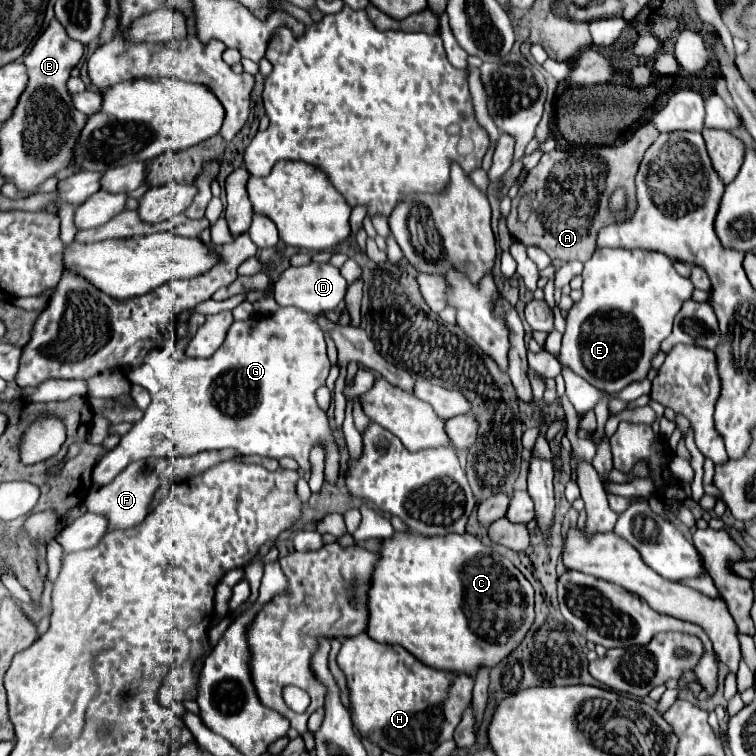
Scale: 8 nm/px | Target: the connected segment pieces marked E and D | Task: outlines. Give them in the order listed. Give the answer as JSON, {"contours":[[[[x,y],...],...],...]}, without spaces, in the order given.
{"contours":[[[[598,248],[594,256],[584,262],[584,296],[566,316],[566,332],[562,338],[560,364],[572,368],[578,376],[588,380],[598,390],[616,394],[632,382],[644,380],[652,368],[652,358],[660,352],[660,342],[672,332],[672,322],[684,300],[694,292],[694,284],[682,278],[672,260],[660,252],[626,250],[626,248]]],[[[312,262],[308,266],[286,268],[282,276],[274,282],[274,298],[280,306],[298,306],[298,308],[304,308],[306,312],[320,314],[320,312],[336,308],[344,300],[346,288],[348,288],[348,282],[344,280],[338,268],[334,268],[332,264]]]]}

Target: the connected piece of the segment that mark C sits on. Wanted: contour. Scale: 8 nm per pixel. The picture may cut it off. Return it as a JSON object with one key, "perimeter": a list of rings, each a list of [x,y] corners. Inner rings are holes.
{"perimeter":[[[396,532],[392,538],[384,540],[384,548],[380,550],[380,562],[376,566],[376,572],[372,576],[372,592],[370,592],[370,622],[368,622],[368,636],[372,636],[378,642],[386,642],[386,644],[400,644],[404,646],[410,654],[414,654],[420,662],[424,662],[430,668],[438,668],[438,670],[448,670],[454,674],[468,674],[468,676],[476,676],[476,672],[480,668],[494,668],[498,666],[504,658],[508,658],[514,648],[518,648],[524,640],[524,636],[530,632],[532,624],[534,624],[534,588],[532,584],[526,580],[526,576],[506,558],[500,556],[498,552],[494,552],[494,548],[484,548],[486,544],[482,544],[476,536],[472,534],[452,534],[452,536],[436,536],[436,538],[428,538],[428,536],[420,536],[420,534],[400,534]]]}

